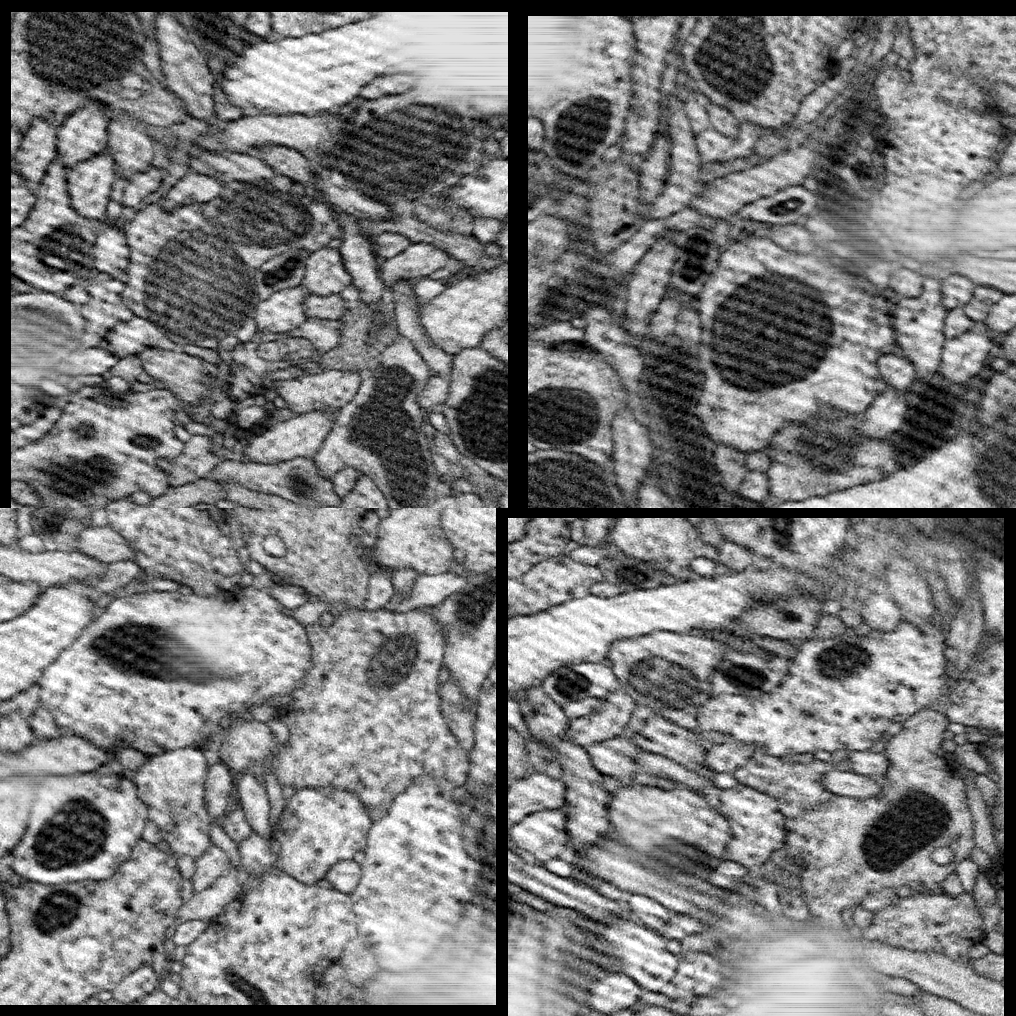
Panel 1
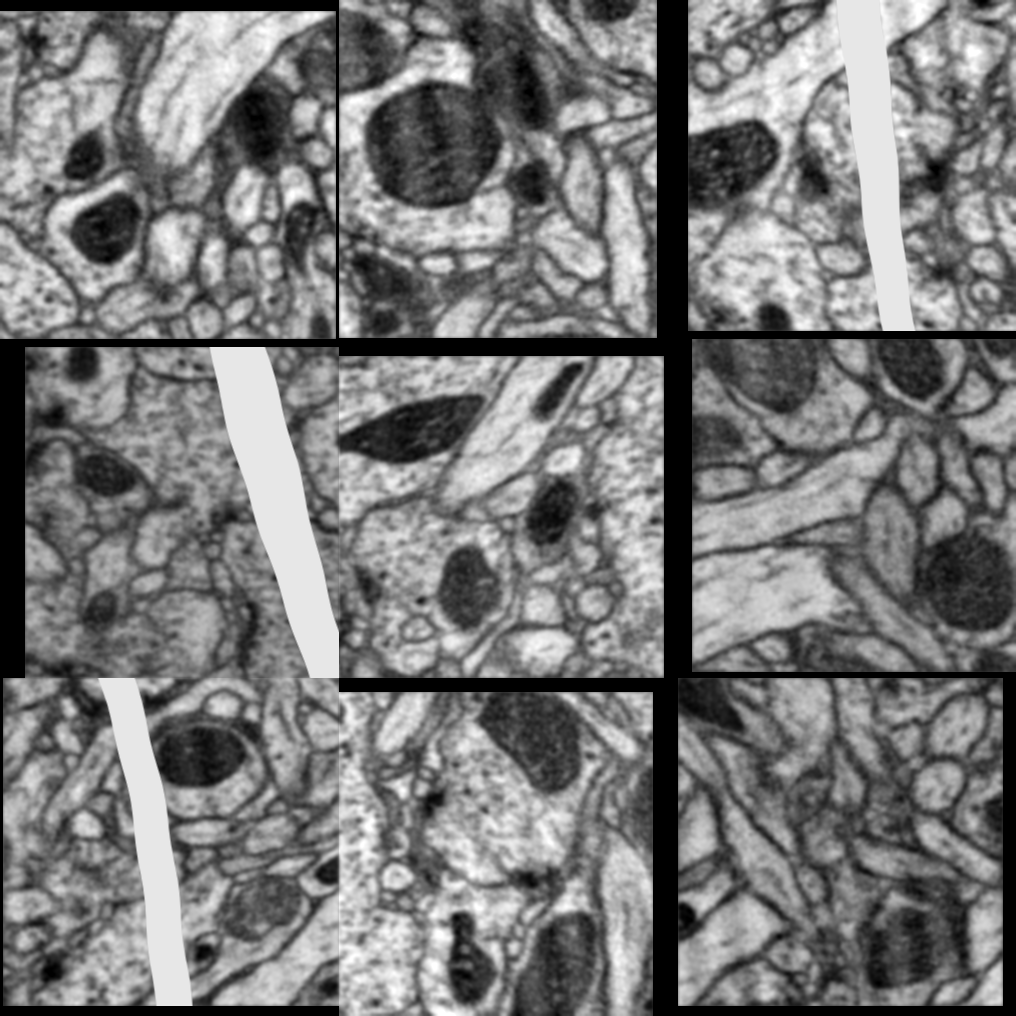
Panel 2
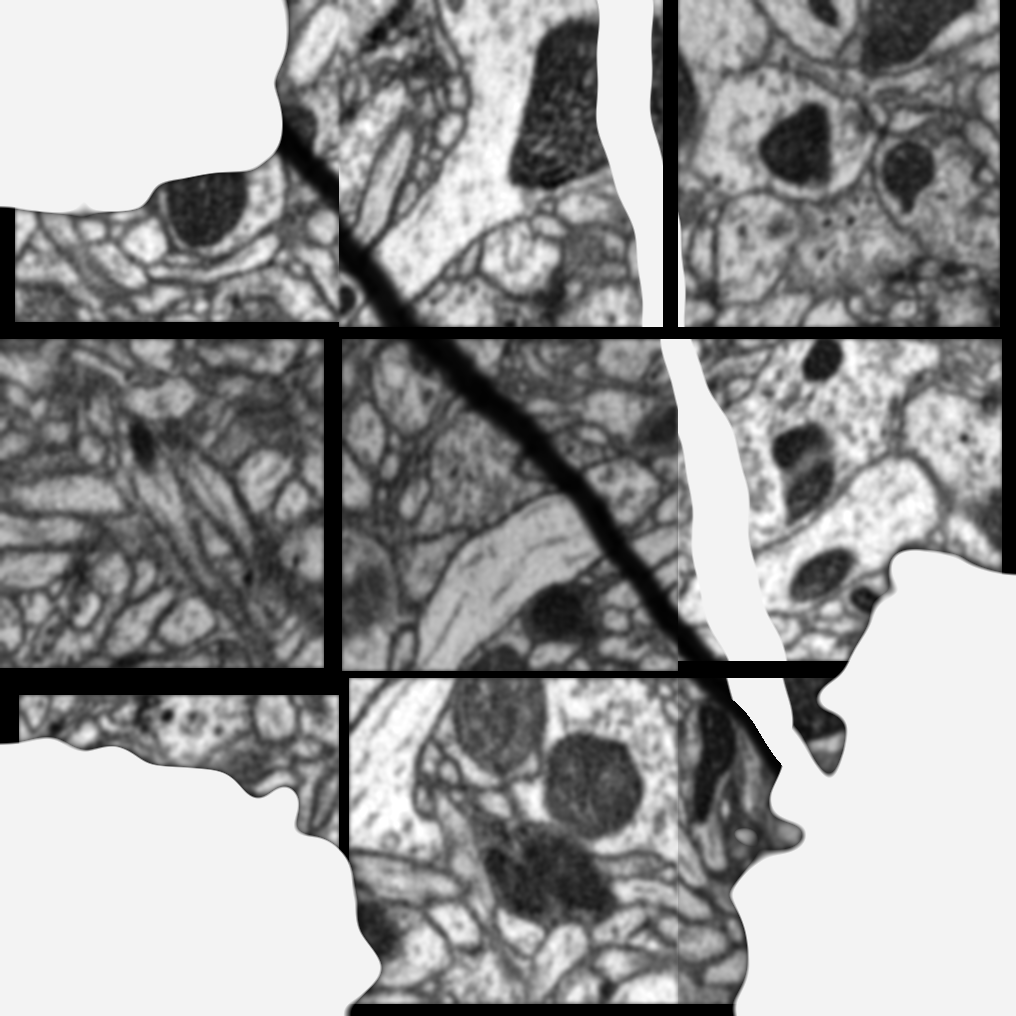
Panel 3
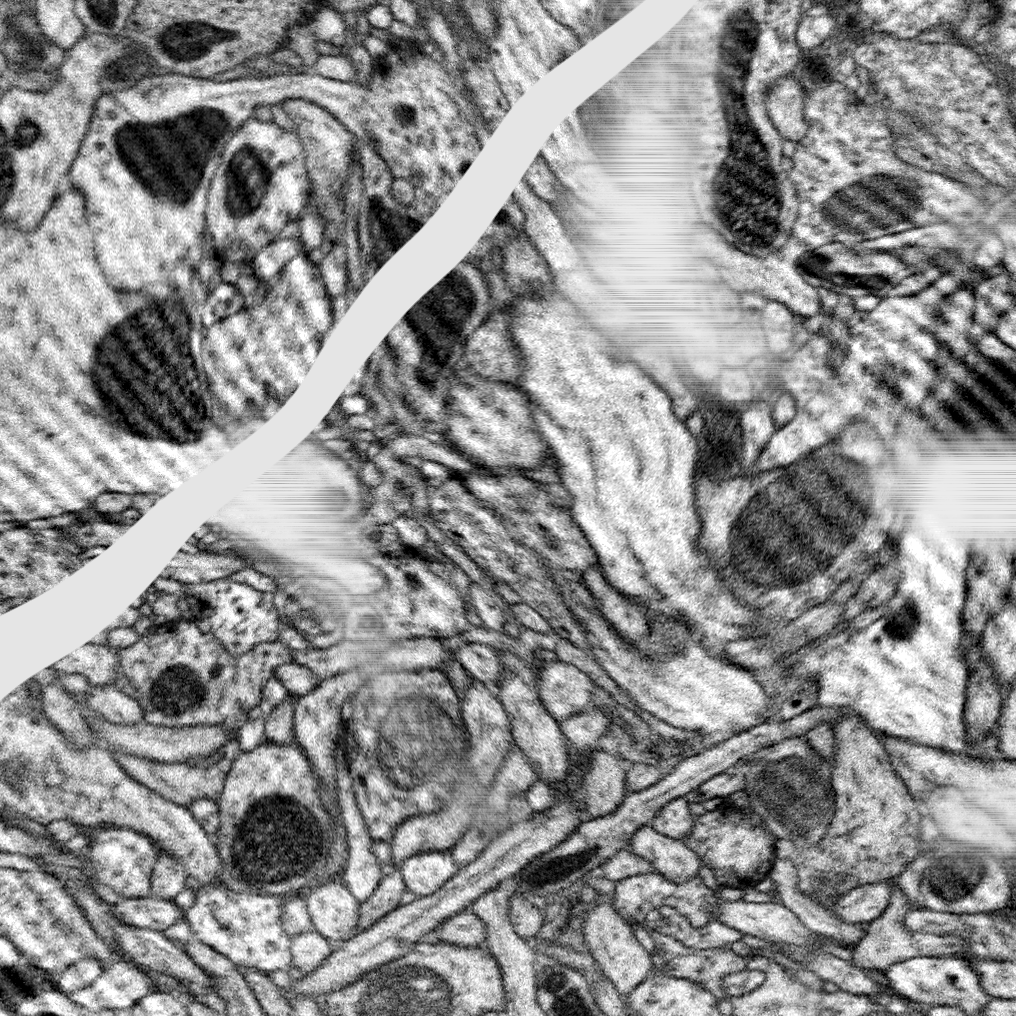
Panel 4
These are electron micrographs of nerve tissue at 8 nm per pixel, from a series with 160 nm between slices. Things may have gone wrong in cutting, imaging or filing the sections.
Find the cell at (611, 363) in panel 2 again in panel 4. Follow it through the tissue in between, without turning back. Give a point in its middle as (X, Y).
(851, 189)

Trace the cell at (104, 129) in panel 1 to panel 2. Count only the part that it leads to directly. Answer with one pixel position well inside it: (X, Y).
(941, 520)

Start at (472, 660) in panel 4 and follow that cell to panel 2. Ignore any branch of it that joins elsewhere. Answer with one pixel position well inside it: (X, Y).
(785, 954)

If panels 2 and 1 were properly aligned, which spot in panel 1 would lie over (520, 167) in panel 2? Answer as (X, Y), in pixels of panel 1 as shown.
(706, 280)

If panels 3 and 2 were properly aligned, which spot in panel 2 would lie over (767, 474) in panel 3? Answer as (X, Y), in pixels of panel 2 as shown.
(427, 390)

